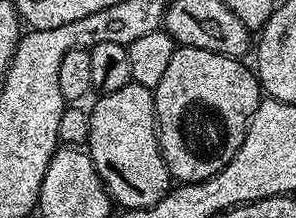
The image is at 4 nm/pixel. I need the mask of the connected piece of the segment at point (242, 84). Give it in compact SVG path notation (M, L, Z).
M181 46L178 47L177 53L167 65L167 71L163 73L163 79L159 82L159 86L153 89L153 101L157 111L157 141L161 144L161 153L165 159L166 166L169 167L169 175L174 181L183 184L198 184L201 180L211 178L215 174L222 172L227 166L227 162L231 162L231 158L235 158L235 154L240 150L245 132L249 129L249 120L255 114L255 110L260 106L263 99L261 82L257 79L254 69L252 67L244 68L241 63L240 59L224 56L223 54L215 54L211 50L199 50L198 48Z

